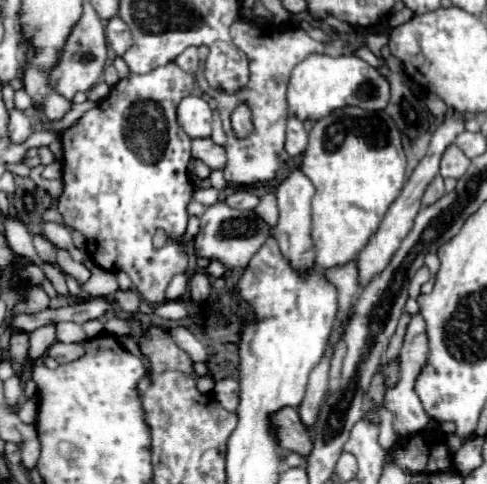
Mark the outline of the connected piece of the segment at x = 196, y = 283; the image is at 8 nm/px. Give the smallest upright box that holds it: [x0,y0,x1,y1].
[189,272,211,302]

